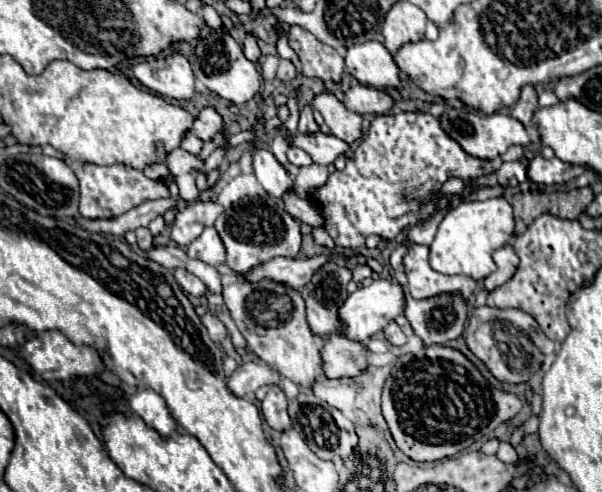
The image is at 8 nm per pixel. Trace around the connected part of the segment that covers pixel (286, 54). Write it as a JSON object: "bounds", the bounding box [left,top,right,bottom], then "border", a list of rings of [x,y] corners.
{"bounds":[278,37,302,73],"border":[[[278,37],[278,55],[280,55],[282,59],[288,59],[288,61],[292,61],[292,63],[296,65],[298,73],[302,73],[302,63],[300,63],[298,55],[294,53],[294,49],[292,49],[292,47],[288,47],[288,41],[286,41],[286,37]]]}

